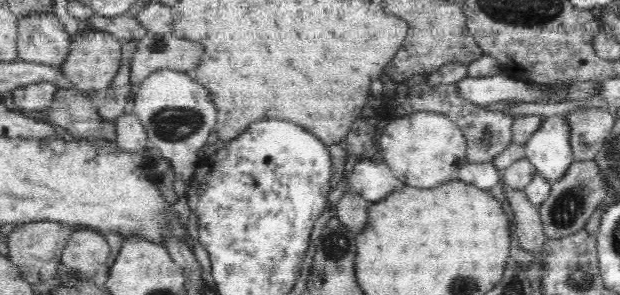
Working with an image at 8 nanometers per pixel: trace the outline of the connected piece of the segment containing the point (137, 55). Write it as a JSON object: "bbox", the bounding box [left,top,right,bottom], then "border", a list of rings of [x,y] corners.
{"bbox":[130,32,204,85],"border":[[[147,32],[137,43],[130,61],[130,84],[139,85],[156,70],[164,68],[191,73],[202,60],[204,48],[176,34],[152,34]]]}

